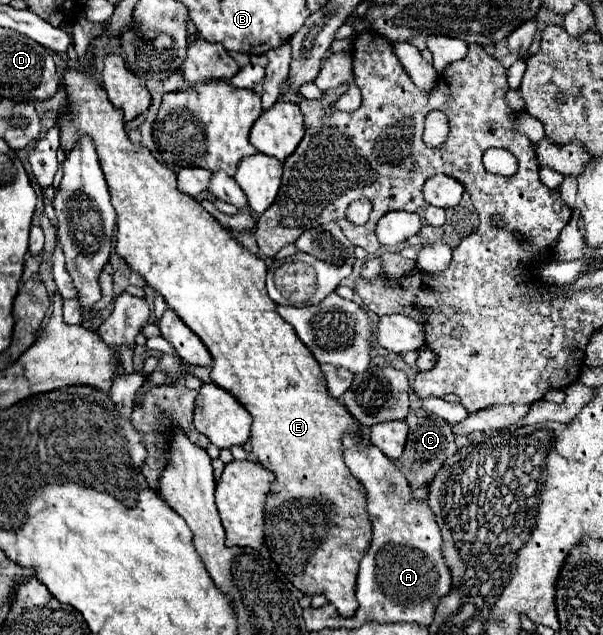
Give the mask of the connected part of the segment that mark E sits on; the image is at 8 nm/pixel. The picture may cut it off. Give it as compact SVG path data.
M66 68L62 74L62 84L68 94L68 106L56 116L60 144L68 154L82 136L90 136L94 140L112 196L112 206L118 214L118 256L122 256L134 272L138 272L154 290L158 290L166 304L182 318L182 322L204 342L204 346L208 346L208 352L212 354L212 382L236 396L254 420L250 436L252 454L276 476L264 510L266 546L272 558L300 592L308 596L322 594L338 608L342 616L352 618L358 606L358 564L372 542L366 490L360 486L360 482L356 482L356 478L352 478L348 466L344 466L344 450L340 450L340 438L356 430L354 416L340 400L328 394L320 364L300 342L292 326L276 314L276 304L266 292L268 268L264 260L240 246L226 228L212 220L212 216L196 198L182 194L176 188L176 174L162 166L148 148L130 142L120 110L110 104L106 90L98 80L92 78L92 74Z

